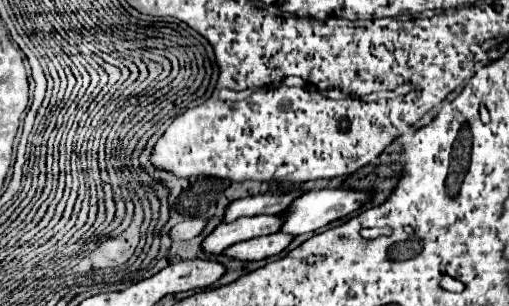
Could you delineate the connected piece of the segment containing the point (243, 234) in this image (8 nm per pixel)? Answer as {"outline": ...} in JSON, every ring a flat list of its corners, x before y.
{"outline":[[277,213,277,215,241,217,231,223,221,223,211,235,207,235,207,239,203,241,203,249,207,253,221,253,239,241,281,231,283,221,285,221,283,213]]}

